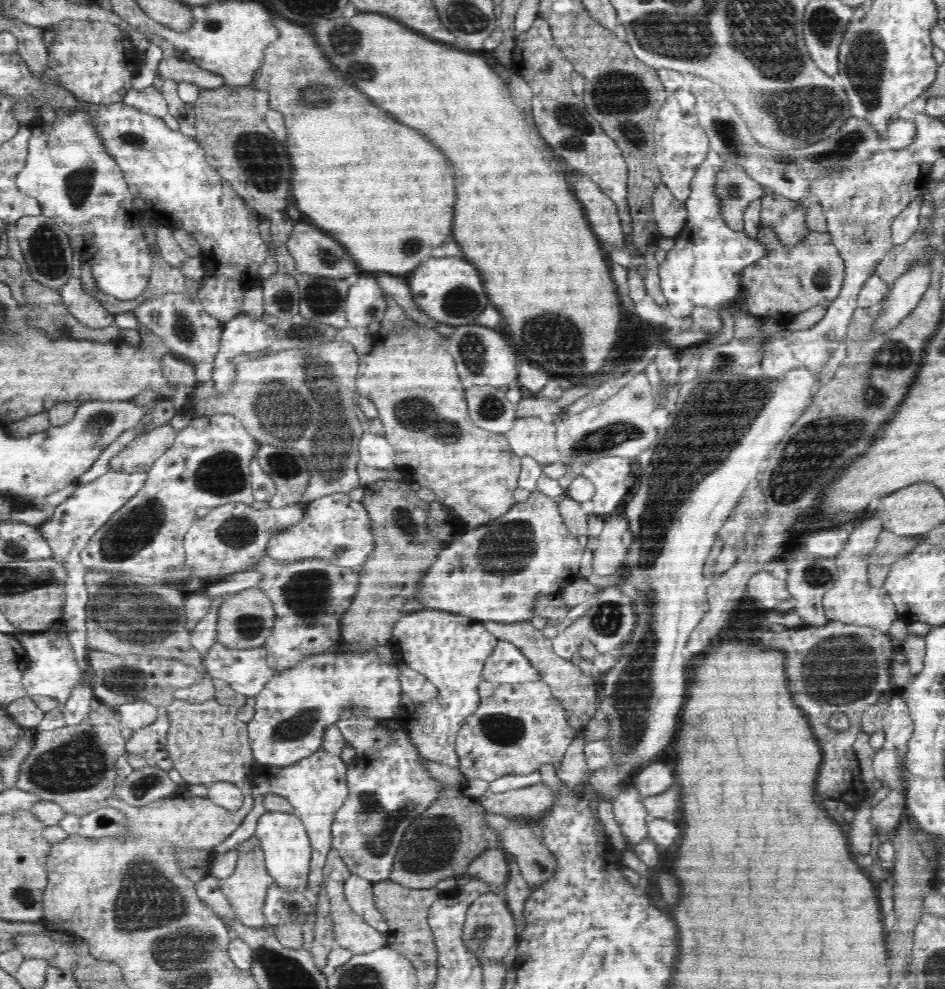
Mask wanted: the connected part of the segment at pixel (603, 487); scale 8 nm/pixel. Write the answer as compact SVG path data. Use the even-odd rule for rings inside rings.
M595 456L594 460L586 467L583 467L581 474L584 475L594 486L595 494L591 498L593 513L598 517L610 516L620 504L624 504L624 498L628 494L626 478L630 476L630 460L618 458L618 456Z

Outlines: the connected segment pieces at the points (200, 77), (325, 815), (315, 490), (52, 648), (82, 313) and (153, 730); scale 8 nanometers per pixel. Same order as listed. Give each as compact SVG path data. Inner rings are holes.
M163 57L157 66L158 76L164 80L191 82L201 89L215 89L223 86L224 79L219 74L200 68L192 59Z
M320 748L314 754L308 755L292 766L264 765L253 771L251 775L254 807L248 812L241 826L224 843L216 846L212 851L217 855L224 854L228 850L234 850L248 838L255 836L257 821L264 814L263 796L265 794L280 795L294 807L294 815L300 818L311 843L312 854L306 894L313 901L317 897L318 891L321 891L319 886L325 882L323 871L327 854L332 850L331 827L336 817L336 811L340 810L348 796L347 768L348 765L338 755L330 754Z
M279 336L274 348L280 352L272 353L252 361L237 361L236 380L233 388L226 395L214 391L212 379L197 384L189 398L189 414L195 417L214 414L231 414L240 421L246 430L260 444L271 444L275 447L287 447L299 450L309 462L312 482L302 494L305 504L334 493L348 493L359 487L357 464L359 461L360 438L363 430L360 423L363 419L357 408L355 380L359 367L359 358L352 344L348 342L330 342L324 346L312 346L312 350L302 350L299 338Z
M50 628L44 632L31 634L26 636L26 642L22 644L26 649L27 658L30 665L24 671L24 690L28 697L45 696L55 698L59 704L66 704L74 686L80 682L82 678L82 669L74 657L74 650L70 646L70 641L61 628Z
M73 277L60 290L61 299L66 308L82 324L92 329L102 329L114 323L114 317L108 313L100 301L91 297L82 289L81 280Z
M161 710L152 724L133 730L133 735L125 746L126 754L140 754L148 766L158 767L168 772L168 769L173 768L172 759L167 753L169 726L167 714Z

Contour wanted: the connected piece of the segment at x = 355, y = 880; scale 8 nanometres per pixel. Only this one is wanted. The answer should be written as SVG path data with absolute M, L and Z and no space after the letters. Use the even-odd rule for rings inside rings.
M351 875L344 883L343 893L351 909L359 914L372 928L381 933L388 932L389 924L375 907L373 898L373 883Z

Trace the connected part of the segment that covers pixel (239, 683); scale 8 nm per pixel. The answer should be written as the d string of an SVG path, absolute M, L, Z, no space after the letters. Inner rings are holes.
M216 641L208 652L202 656L204 668L213 679L225 680L238 694L246 697L255 697L256 694L264 690L264 686L274 678L275 671L266 662L266 652L264 647L256 647L246 650L228 648Z

